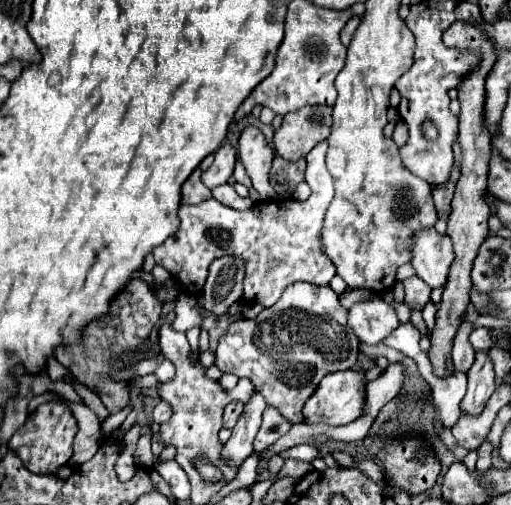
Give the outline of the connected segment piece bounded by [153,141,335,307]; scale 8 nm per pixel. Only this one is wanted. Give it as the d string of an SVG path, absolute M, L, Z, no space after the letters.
M319 141L305 157L311 187L307 201L259 201L245 211L227 207L213 197L197 205L183 203L179 207L181 227L175 233L175 241L169 237L163 245L153 249L157 265L163 265L187 293L197 295L205 285L207 269L213 259L227 253L239 255L247 259L247 301L257 301L263 307L277 303L283 291L295 281L329 285L335 275L335 265L321 249L325 211L333 199L333 179L325 167L327 147L327 141Z

